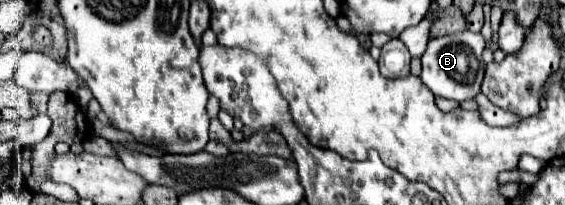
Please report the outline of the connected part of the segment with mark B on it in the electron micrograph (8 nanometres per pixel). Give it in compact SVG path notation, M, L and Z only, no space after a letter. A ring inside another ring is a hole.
M460 31L460 33L434 37L428 41L428 47L422 55L420 79L438 97L454 99L454 101L474 99L480 93L480 83L484 77L484 63L480 57L482 51L484 51L482 33Z

